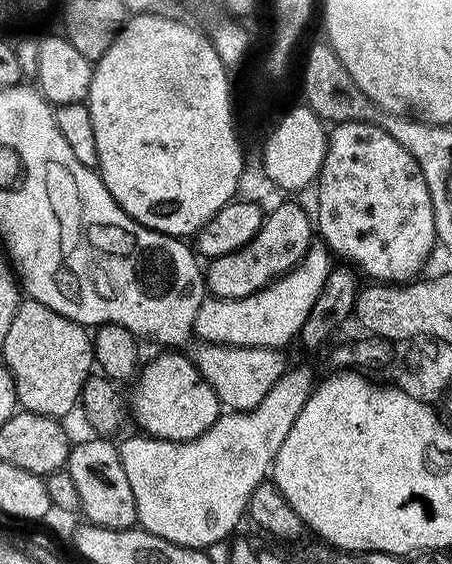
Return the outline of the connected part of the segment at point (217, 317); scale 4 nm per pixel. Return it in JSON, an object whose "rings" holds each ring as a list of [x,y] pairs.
{"rings":[[[313,244],[303,260],[287,274],[245,298],[209,297],[201,302],[194,323],[197,339],[221,342],[223,346],[270,346],[284,348],[299,333],[318,299],[330,271],[330,254],[323,245]]]}

